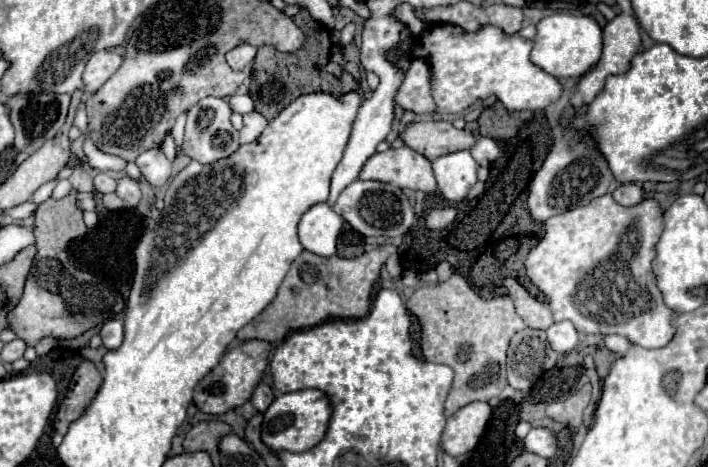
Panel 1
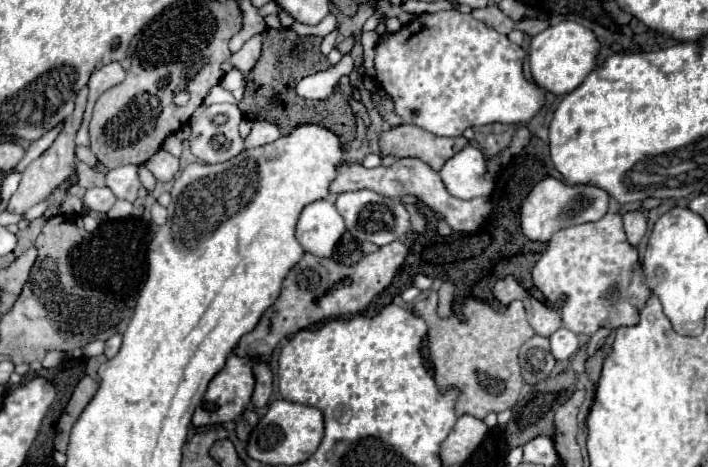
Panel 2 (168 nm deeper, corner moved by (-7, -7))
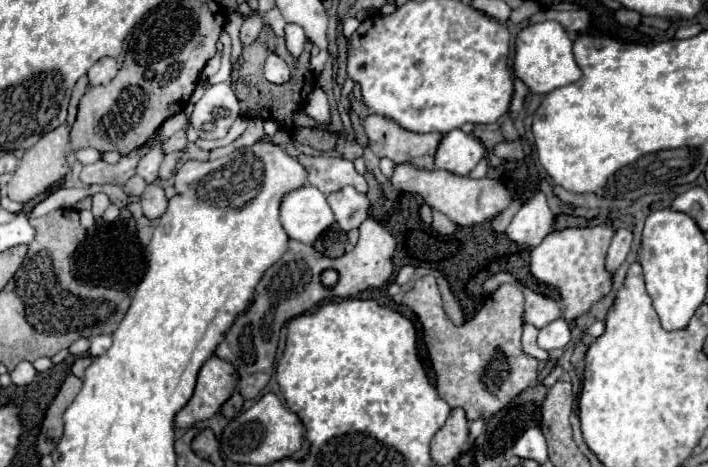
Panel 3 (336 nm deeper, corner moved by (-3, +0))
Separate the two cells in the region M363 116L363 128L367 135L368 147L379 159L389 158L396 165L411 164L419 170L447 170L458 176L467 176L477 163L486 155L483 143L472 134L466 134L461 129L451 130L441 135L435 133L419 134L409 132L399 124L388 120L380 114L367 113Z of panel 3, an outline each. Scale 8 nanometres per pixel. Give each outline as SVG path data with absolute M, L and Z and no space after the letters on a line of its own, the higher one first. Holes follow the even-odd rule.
M367 113L363 116L363 128L365 128L365 134L367 135L368 147L372 153L379 159L389 158L393 160L396 165L411 164L419 168L419 170L432 171L434 169L434 157L436 150L439 147L439 141L442 135L435 133L419 134L416 132L409 132L405 130L399 124L388 120L380 114Z
M461 129L442 135L434 157L435 170L447 170L458 176L467 176L486 155L483 143Z

